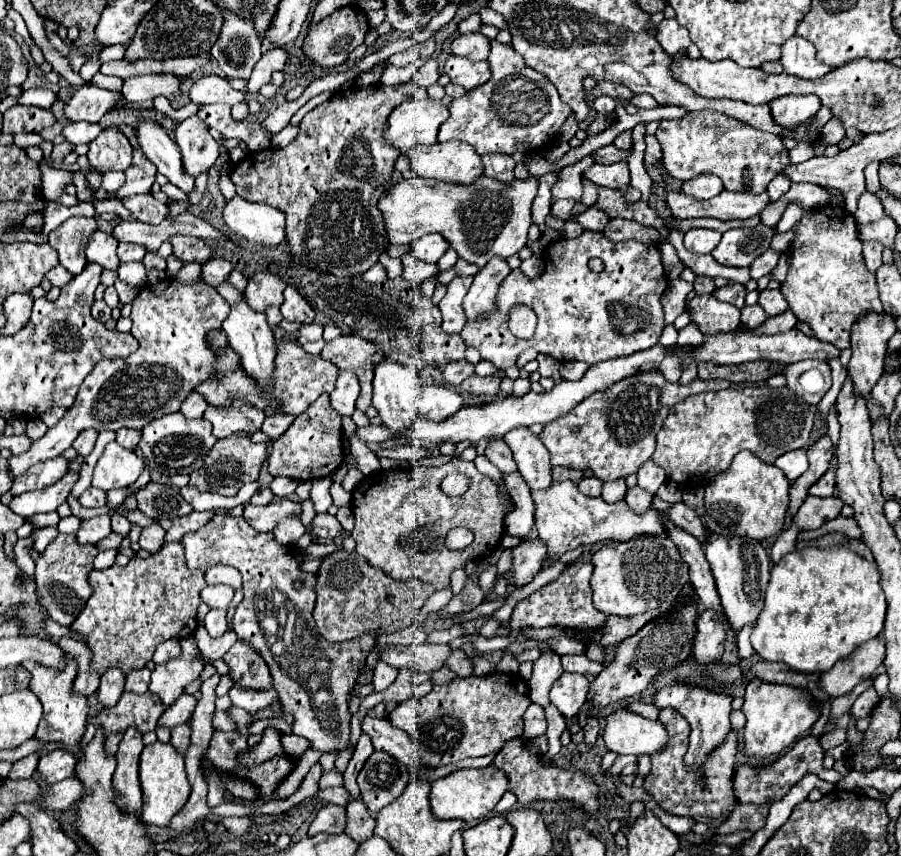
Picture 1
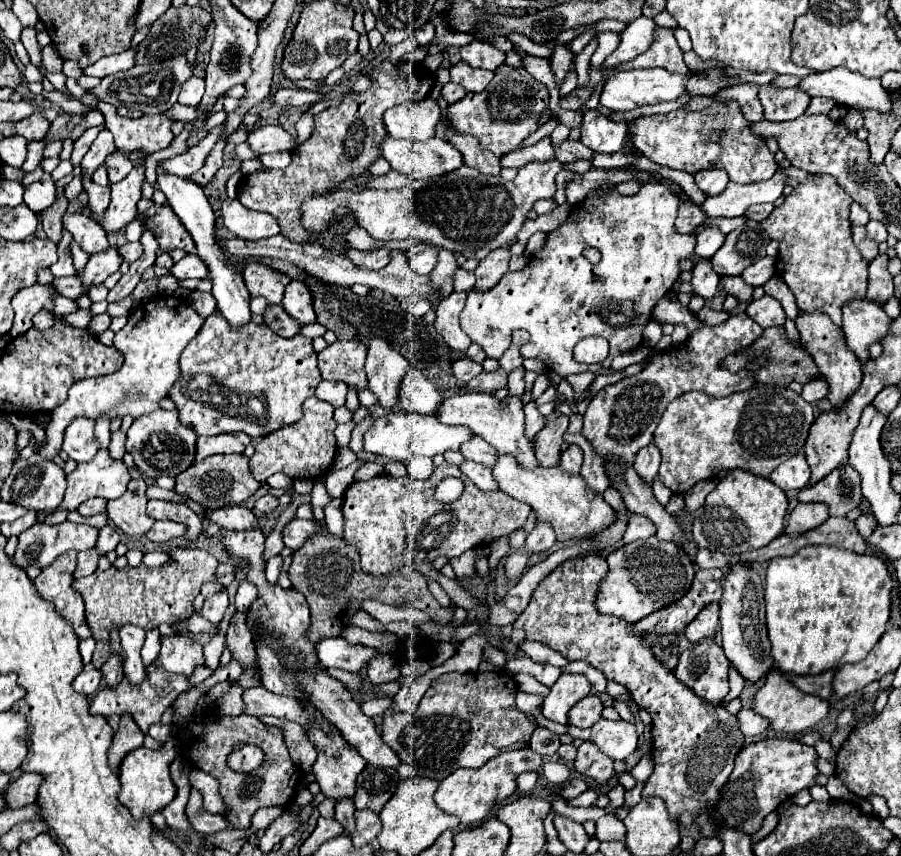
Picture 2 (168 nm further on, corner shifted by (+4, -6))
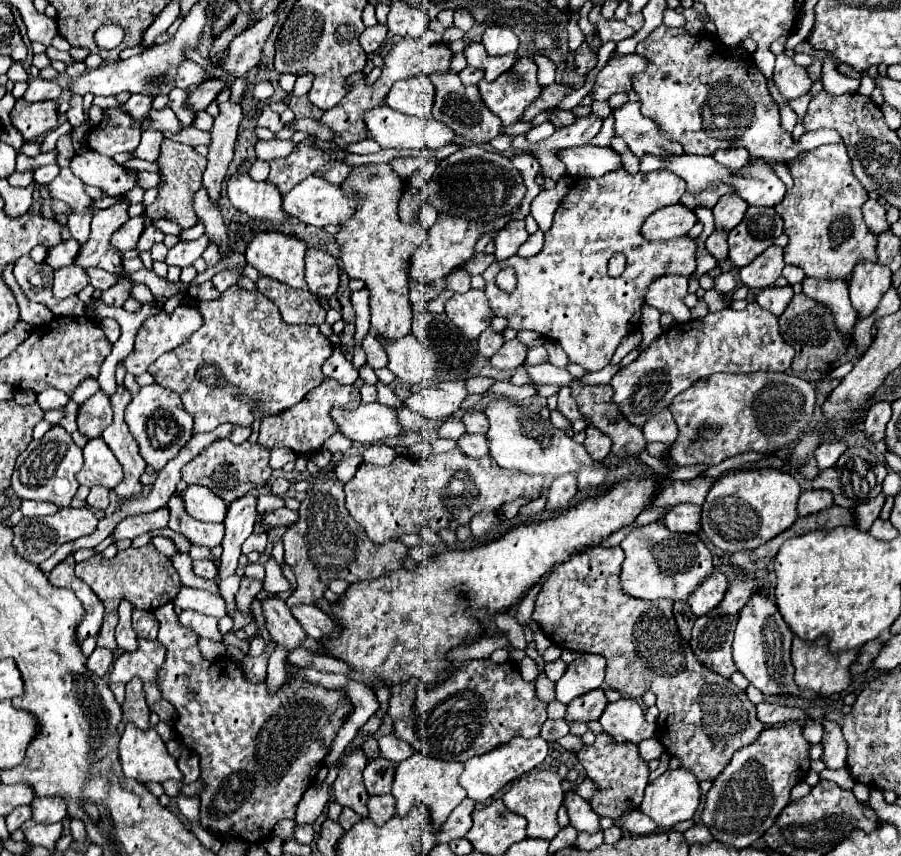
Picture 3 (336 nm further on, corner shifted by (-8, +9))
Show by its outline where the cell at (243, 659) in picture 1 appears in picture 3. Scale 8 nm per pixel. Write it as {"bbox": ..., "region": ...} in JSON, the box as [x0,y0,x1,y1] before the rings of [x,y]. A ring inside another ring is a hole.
{"bbox":[237,578,263,614],"region":[[[243,578],[241,588],[237,592],[237,610],[243,614],[251,614],[251,602],[263,590],[263,584],[255,578]]]}

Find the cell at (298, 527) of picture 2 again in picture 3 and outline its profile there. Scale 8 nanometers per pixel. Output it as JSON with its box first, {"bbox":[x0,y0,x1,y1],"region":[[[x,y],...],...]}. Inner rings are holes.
{"bbox":[263,508,299,530],"region":[[[279,508],[279,510],[275,510],[275,512],[265,514],[263,520],[265,520],[265,530],[275,528],[275,526],[285,526],[285,528],[289,528],[289,526],[293,526],[293,524],[299,520],[299,512],[293,512],[293,510],[289,510],[289,508]]]}

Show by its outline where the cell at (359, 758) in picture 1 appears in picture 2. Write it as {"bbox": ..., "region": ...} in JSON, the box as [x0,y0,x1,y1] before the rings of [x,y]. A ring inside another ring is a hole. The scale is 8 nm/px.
{"bbox":[335,799,355,833],"region":[[[343,799],[335,805],[335,819],[343,825],[345,833],[353,833],[353,827],[355,827],[353,813],[355,813],[355,807],[353,807],[351,799]]]}

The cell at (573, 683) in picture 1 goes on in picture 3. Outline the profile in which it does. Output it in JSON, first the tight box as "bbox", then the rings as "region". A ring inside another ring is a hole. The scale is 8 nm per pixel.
{"bbox":[557,654,605,704],"region":[[[581,654],[577,660],[573,660],[567,666],[567,672],[557,682],[557,700],[563,704],[569,704],[573,698],[587,694],[591,690],[597,690],[603,684],[603,678],[605,678],[605,658],[597,654]]]}

